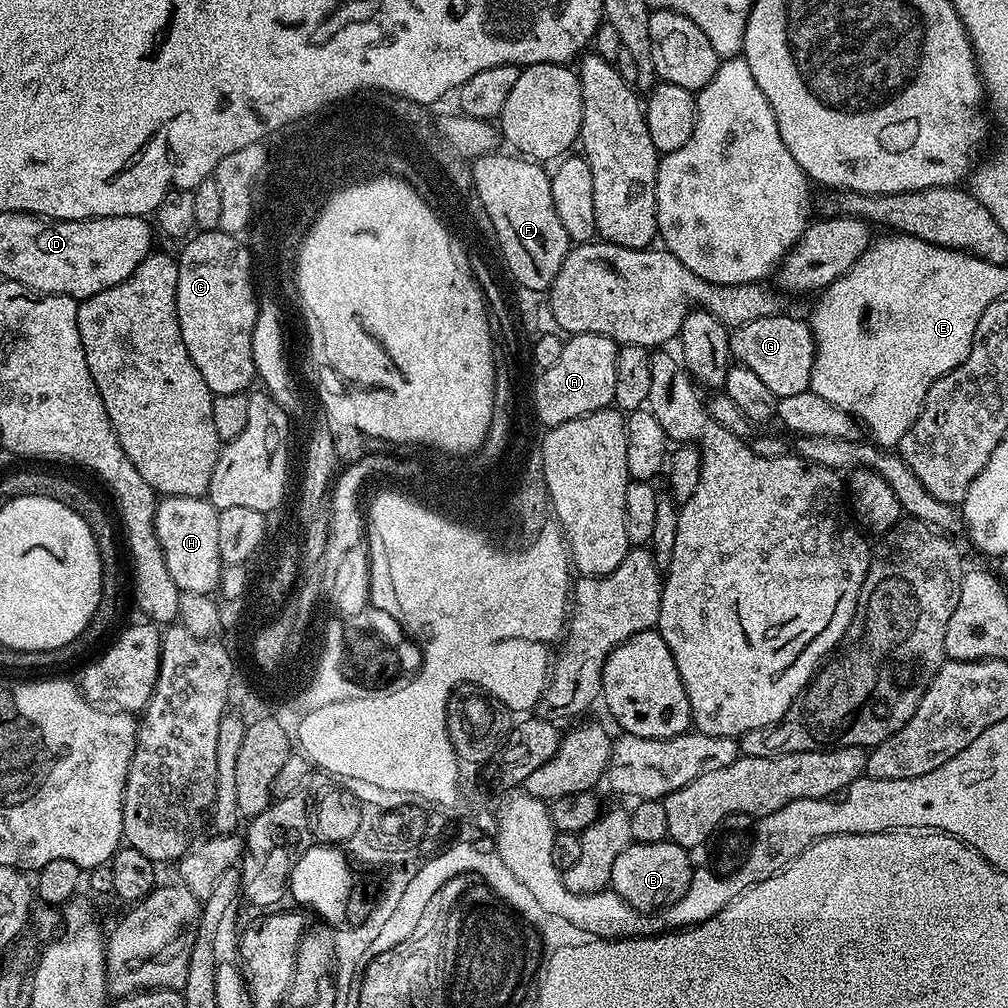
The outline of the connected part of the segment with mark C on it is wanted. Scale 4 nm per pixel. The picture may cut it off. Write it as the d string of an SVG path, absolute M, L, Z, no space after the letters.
M197 231L178 252L178 290L176 291L176 309L178 310L178 326L182 330L182 342L186 342L186 354L194 366L198 366L198 374L202 374L202 382L213 396L222 394L247 393L257 379L254 364L254 351L251 349L257 314L257 289L253 283L252 260L248 252L239 244L237 237L231 232Z

